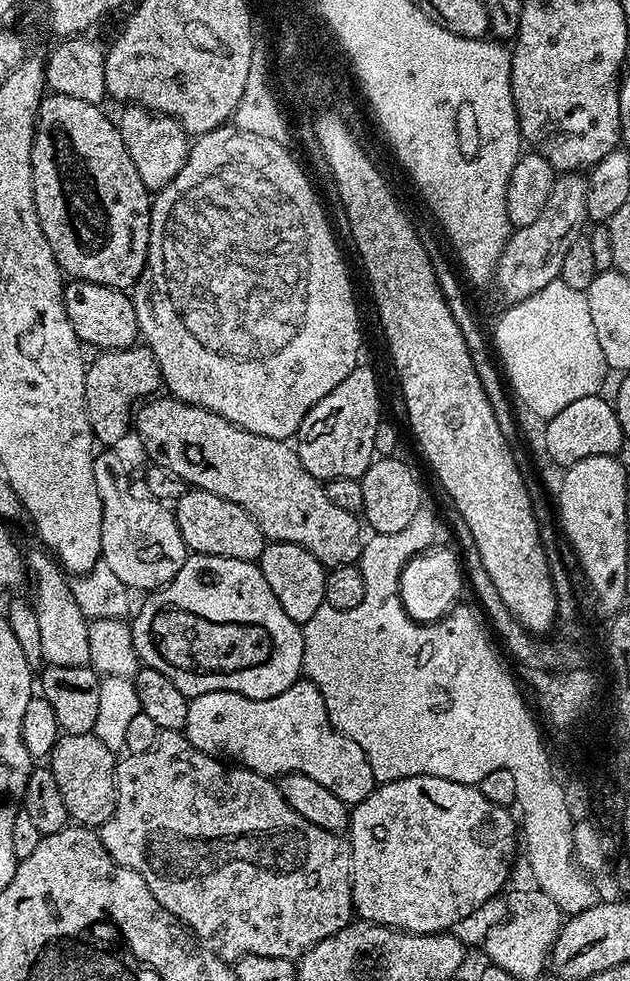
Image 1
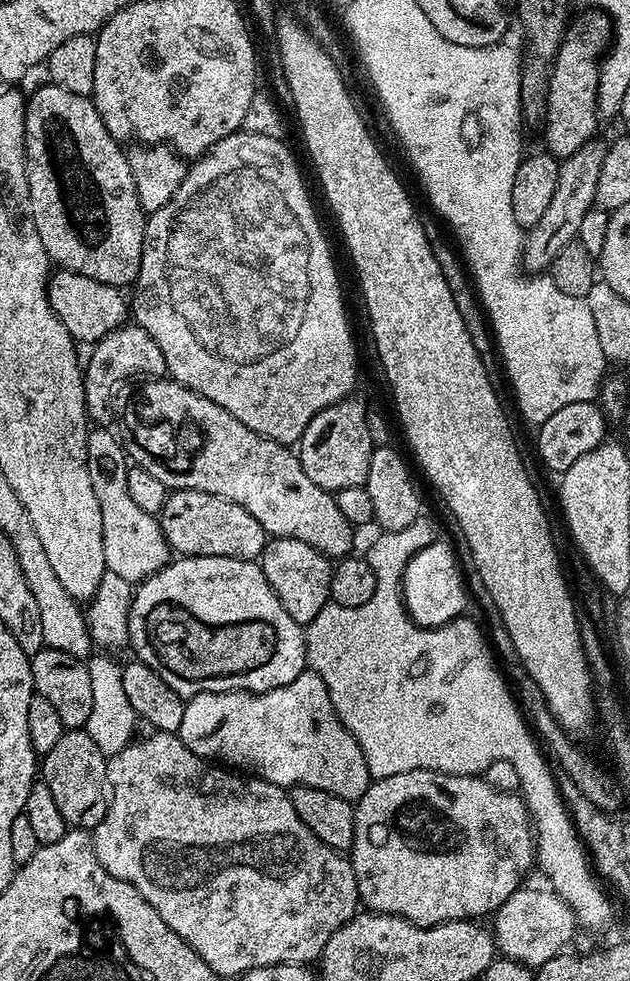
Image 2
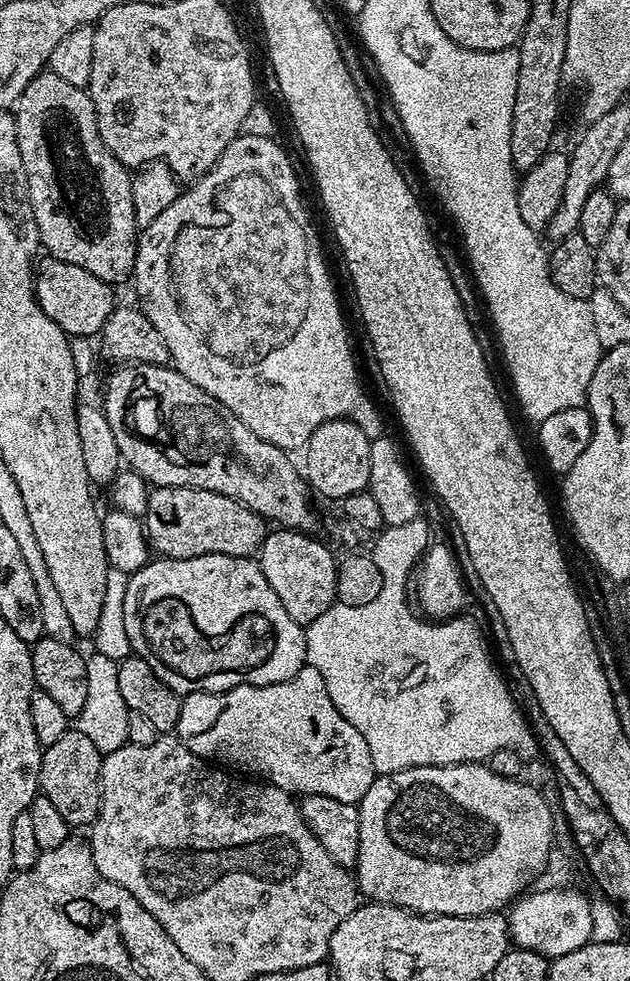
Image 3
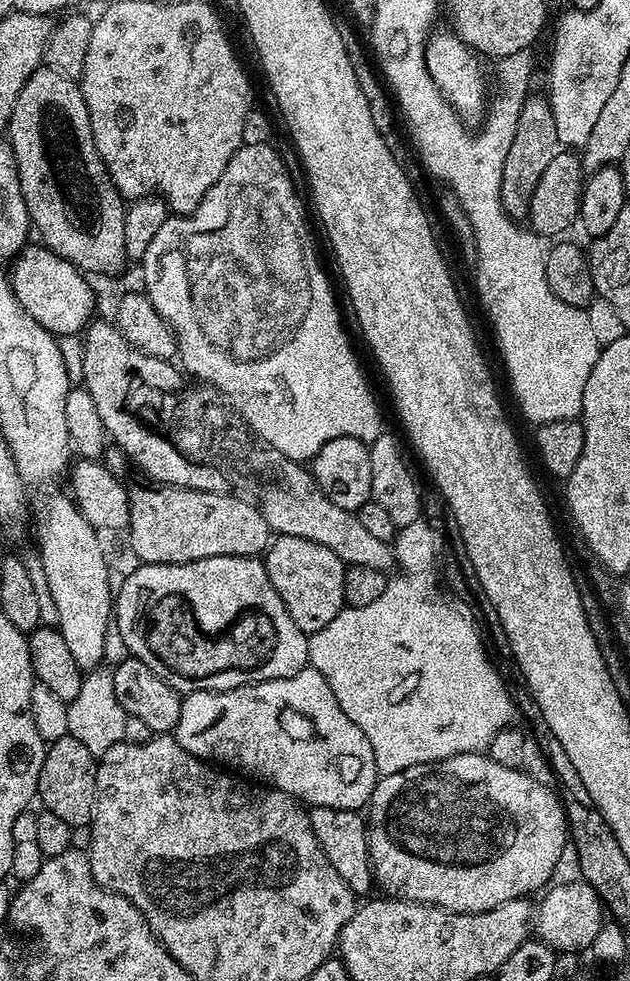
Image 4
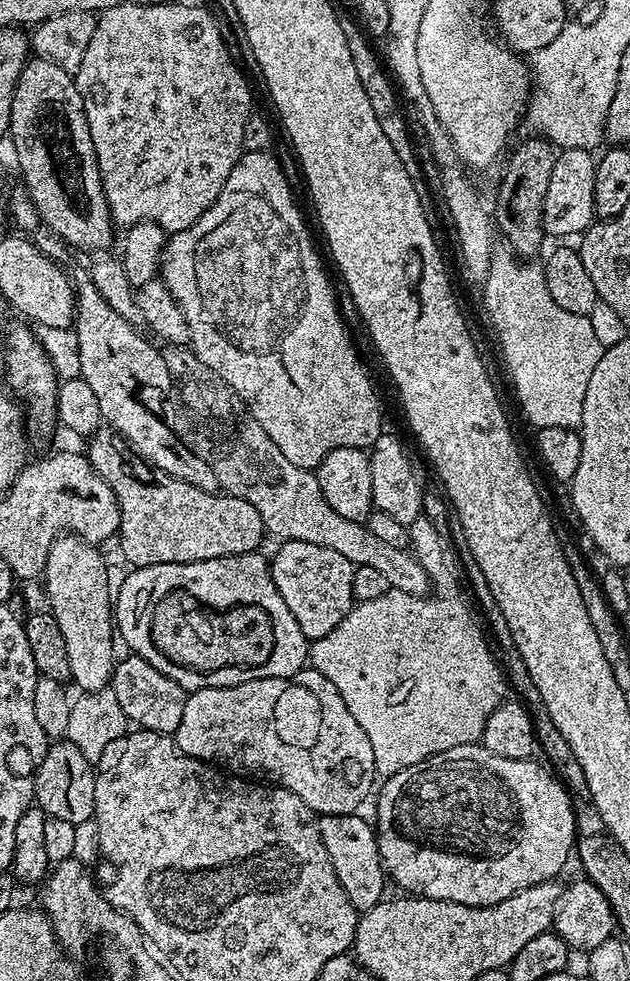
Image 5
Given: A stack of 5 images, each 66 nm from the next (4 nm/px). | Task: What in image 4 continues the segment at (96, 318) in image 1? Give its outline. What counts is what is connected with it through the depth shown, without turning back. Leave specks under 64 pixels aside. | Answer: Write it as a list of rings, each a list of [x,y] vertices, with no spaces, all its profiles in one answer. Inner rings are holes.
[[[24,247],[10,268],[12,289],[21,306],[34,322],[38,322],[38,326],[57,338],[83,333],[97,315],[96,292],[88,281],[91,279],[50,249],[32,247]]]

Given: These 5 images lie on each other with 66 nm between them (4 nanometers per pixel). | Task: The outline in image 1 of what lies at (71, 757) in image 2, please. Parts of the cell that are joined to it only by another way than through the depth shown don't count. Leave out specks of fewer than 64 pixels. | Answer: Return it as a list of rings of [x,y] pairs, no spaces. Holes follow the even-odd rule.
[[[93,733],[61,735],[57,740],[51,756],[47,757],[46,764],[54,774],[54,782],[58,782],[58,791],[62,794],[62,802],[66,802],[69,821],[99,830],[112,817],[116,805],[116,762],[114,752],[104,746]]]

